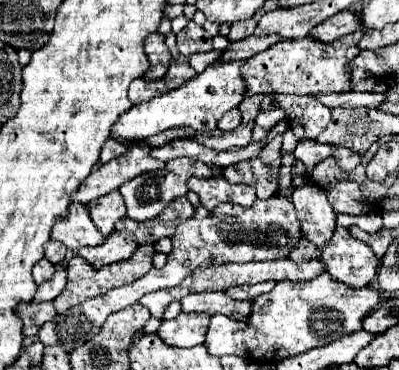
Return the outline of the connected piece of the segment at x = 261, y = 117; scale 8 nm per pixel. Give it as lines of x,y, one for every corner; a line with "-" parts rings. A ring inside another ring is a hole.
259,110
257,118
255,118
255,126
253,126
253,140
263,140
265,138
265,132
275,126
277,122
285,120
285,112
283,110
271,110
271,112
265,112
265,110

